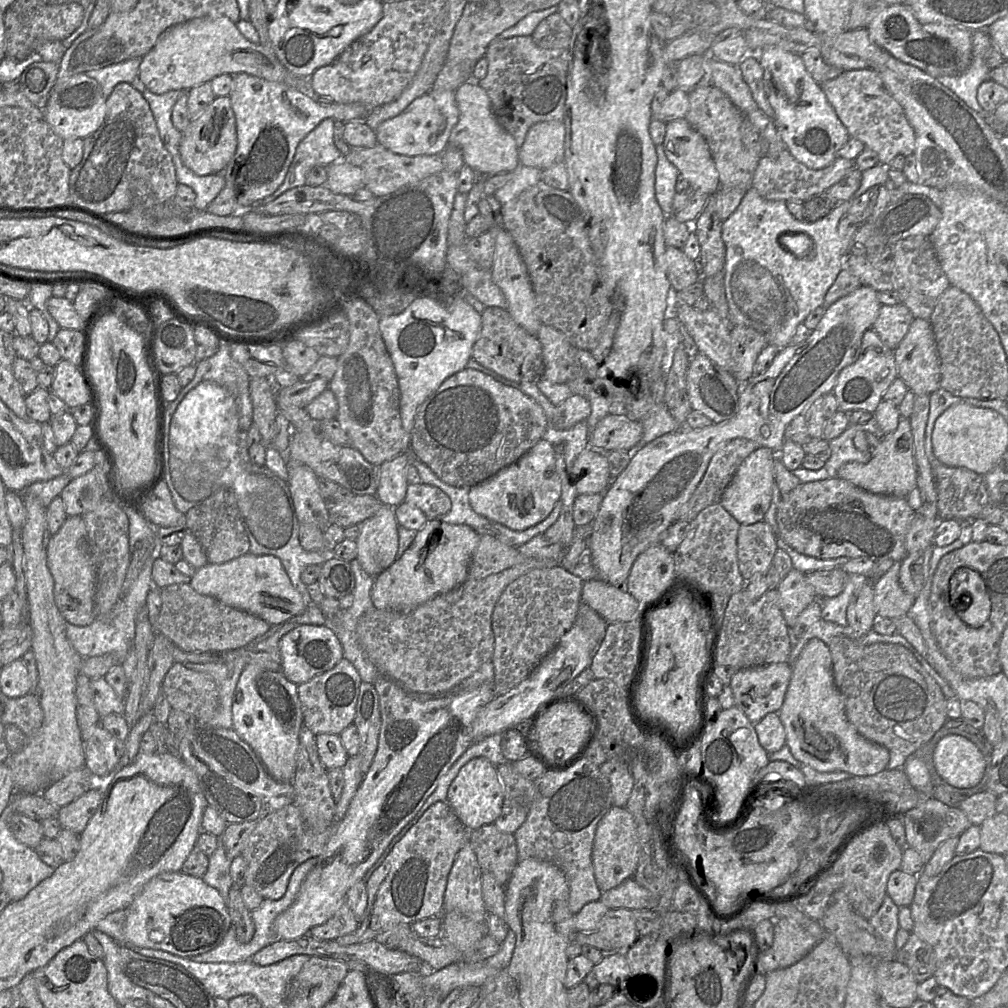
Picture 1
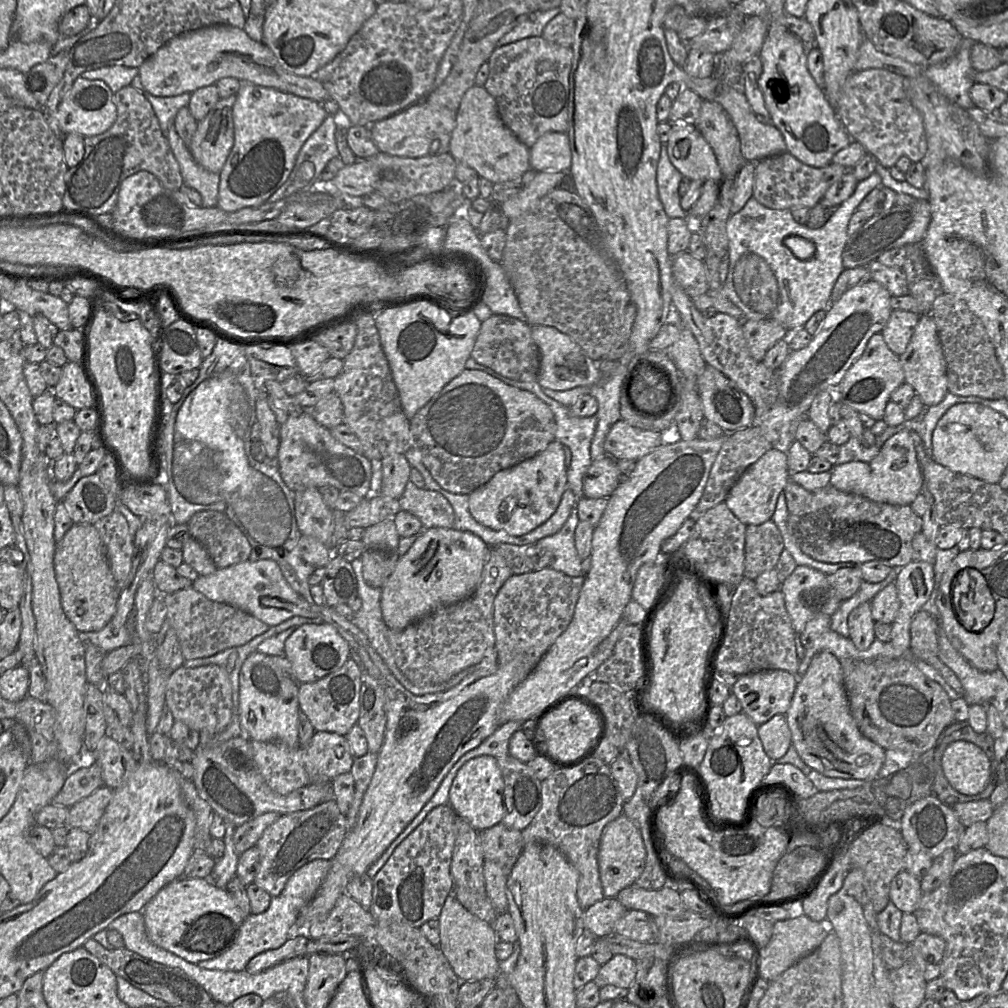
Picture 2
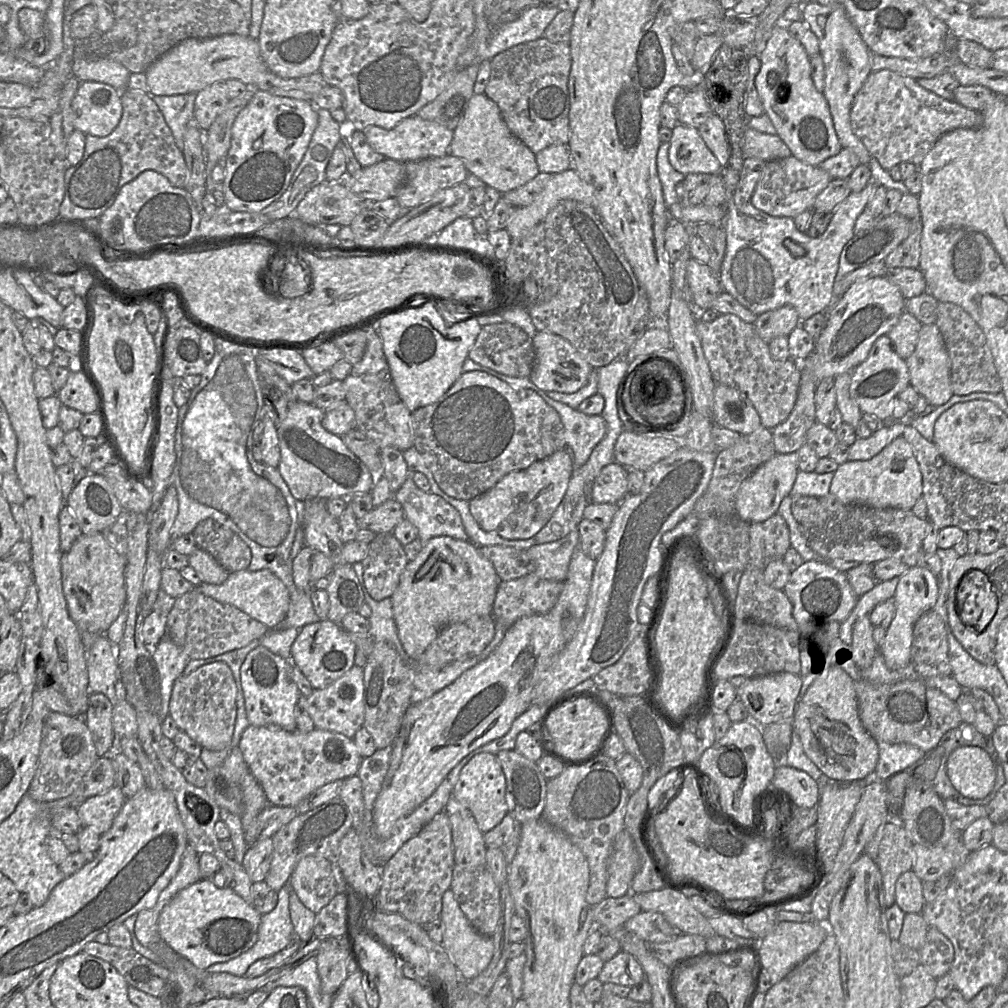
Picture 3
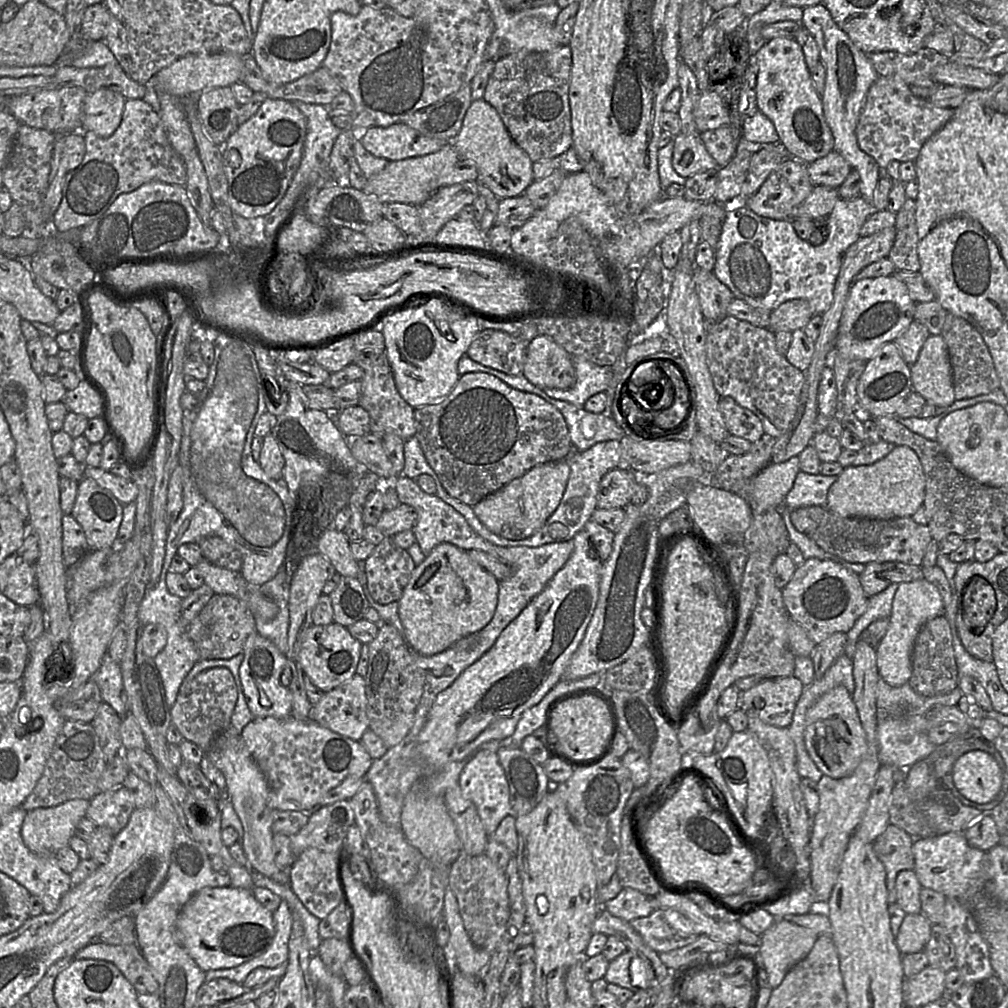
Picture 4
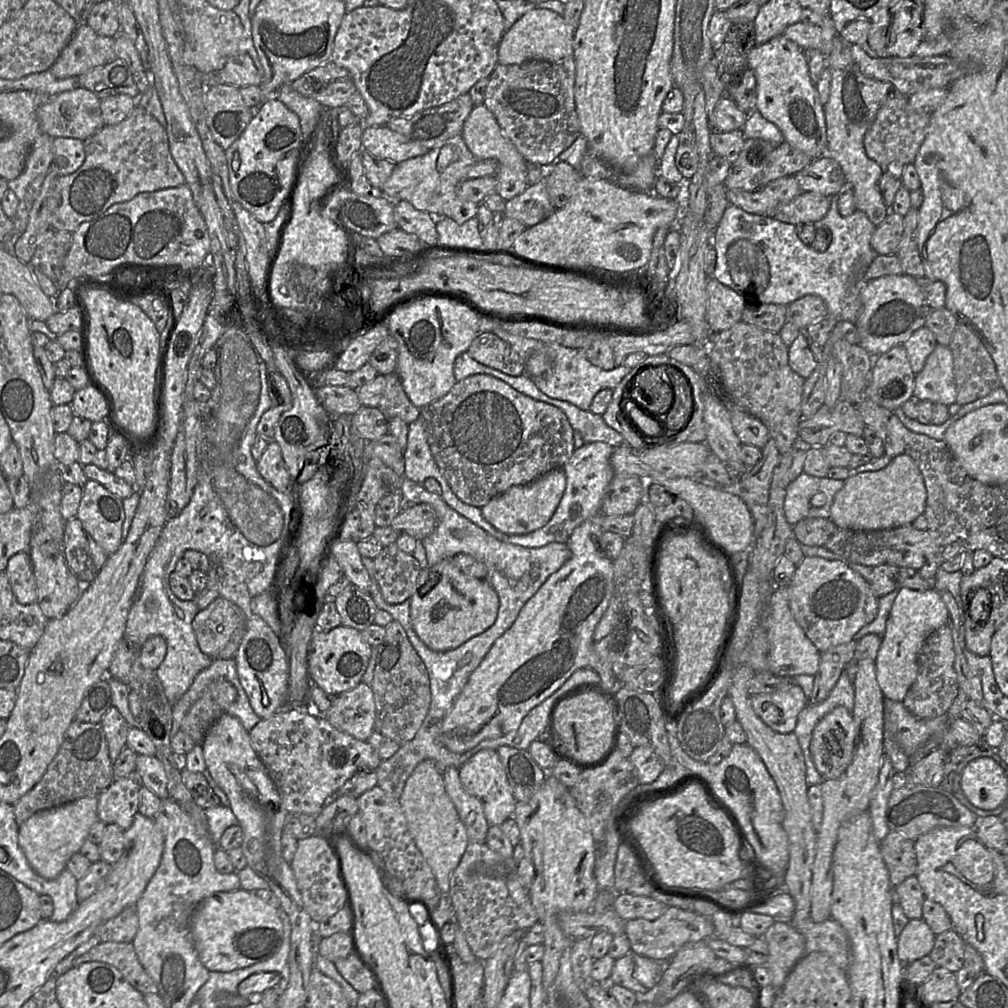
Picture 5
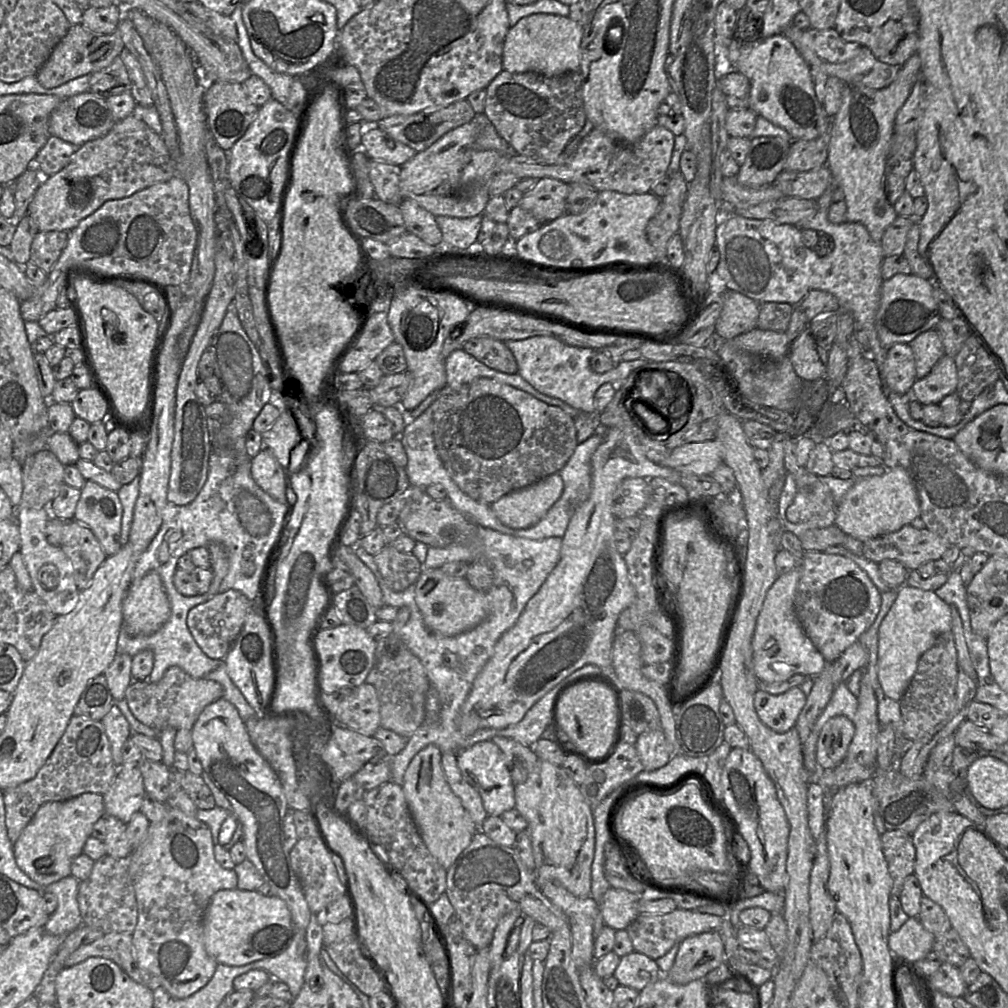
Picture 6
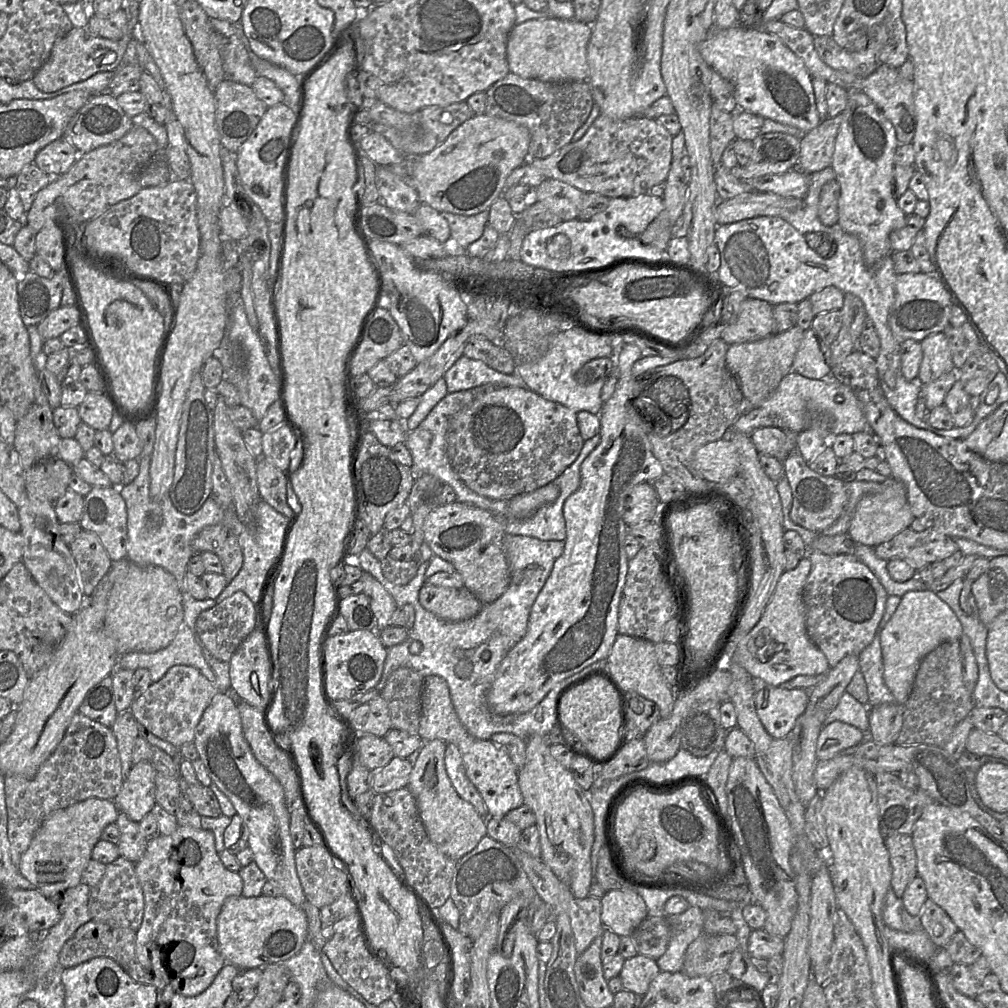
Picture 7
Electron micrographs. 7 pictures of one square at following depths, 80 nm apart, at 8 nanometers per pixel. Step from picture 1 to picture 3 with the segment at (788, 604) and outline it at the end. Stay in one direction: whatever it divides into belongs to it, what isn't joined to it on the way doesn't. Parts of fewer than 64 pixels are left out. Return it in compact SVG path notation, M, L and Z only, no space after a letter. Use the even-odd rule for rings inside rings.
M817 561L804 562L793 571L783 592L791 603L792 617L798 626L799 634L807 640L826 622L842 623L850 615L858 599L845 572Z

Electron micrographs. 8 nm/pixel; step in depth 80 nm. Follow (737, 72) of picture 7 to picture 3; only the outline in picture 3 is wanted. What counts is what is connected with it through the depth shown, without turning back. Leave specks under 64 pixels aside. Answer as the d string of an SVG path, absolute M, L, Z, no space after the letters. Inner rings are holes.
M776 24L758 56L761 68L755 85L764 113L769 116L777 135L785 142L791 154L810 166L819 166L837 154L842 146L834 129L827 100L823 92L815 88L809 56L803 45L790 34L785 24Z

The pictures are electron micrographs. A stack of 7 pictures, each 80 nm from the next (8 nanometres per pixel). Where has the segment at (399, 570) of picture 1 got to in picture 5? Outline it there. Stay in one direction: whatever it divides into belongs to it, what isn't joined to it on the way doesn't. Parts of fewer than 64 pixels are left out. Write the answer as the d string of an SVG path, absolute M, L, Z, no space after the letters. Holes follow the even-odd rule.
M452 559L422 569L410 600L410 618L419 639L432 651L457 648L496 620L499 598L486 579L464 574Z

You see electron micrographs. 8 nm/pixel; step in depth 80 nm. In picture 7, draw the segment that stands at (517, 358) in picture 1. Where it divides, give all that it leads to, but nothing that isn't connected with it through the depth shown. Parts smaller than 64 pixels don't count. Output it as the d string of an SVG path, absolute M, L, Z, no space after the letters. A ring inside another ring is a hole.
M473 337L465 345L463 355L480 360L487 366L504 374L514 374L516 360L502 345L495 345L484 337Z

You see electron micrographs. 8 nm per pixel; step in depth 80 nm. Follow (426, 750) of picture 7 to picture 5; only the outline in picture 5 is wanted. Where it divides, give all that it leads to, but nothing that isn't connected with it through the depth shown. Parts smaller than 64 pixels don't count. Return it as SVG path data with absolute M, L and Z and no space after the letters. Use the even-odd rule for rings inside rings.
M430 760L420 762L407 779L399 799L417 848L431 867L440 894L448 894L450 875L469 843L466 829L446 793L443 774Z

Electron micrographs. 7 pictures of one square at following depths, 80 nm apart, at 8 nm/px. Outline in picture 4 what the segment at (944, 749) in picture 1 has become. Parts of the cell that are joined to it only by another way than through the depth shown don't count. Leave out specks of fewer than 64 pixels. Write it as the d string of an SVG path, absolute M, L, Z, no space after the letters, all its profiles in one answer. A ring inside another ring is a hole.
M972 750L959 757L952 776L958 791L977 804L994 800L1002 786L1002 772L996 760L981 750Z

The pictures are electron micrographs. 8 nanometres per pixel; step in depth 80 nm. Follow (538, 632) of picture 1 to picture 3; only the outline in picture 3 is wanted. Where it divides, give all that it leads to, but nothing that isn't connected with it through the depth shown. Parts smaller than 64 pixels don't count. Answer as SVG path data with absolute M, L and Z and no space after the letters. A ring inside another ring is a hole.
M528 573L508 581L500 581L492 609L494 626L497 622L497 624L509 628L521 617L548 612L556 604L562 589L563 581L543 579L535 573Z

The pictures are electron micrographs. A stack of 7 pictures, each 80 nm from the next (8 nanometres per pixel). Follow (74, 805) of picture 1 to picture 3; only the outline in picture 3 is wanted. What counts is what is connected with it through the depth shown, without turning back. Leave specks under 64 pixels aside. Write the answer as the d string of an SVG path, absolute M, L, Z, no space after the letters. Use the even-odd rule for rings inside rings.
M116 786L86 799L75 808L82 823L82 829L94 828L98 834L103 835L111 828L126 799Z

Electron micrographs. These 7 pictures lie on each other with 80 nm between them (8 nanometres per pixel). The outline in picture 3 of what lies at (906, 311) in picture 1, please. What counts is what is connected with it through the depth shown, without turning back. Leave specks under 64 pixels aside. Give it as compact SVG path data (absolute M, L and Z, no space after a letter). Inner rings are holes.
M904 311L898 322L887 333L895 352L907 359L915 350L922 324L911 313Z

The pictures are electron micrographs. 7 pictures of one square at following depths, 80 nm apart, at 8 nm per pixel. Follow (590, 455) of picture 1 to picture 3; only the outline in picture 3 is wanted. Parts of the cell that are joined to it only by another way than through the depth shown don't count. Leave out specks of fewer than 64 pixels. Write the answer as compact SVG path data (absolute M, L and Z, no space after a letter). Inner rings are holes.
M617 461L605 466L596 478L591 501L597 504L619 504L628 495L628 470Z

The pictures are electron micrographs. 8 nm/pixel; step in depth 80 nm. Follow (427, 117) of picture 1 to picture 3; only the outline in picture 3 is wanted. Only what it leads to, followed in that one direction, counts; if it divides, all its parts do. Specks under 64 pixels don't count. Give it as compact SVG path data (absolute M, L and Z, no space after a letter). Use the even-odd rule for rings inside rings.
M418 115L410 116L400 121L391 129L379 126L368 126L364 135L371 148L382 154L385 158L406 163L432 157L443 157L449 153L453 138L453 131L433 121L420 118Z

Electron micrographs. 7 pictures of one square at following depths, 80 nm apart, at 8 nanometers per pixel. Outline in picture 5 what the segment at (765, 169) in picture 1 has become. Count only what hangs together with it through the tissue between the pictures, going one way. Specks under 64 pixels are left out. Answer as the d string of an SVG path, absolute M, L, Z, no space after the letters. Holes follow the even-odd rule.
M794 176L781 177L753 192L727 190L729 204L745 212L773 217L776 209L803 193Z

